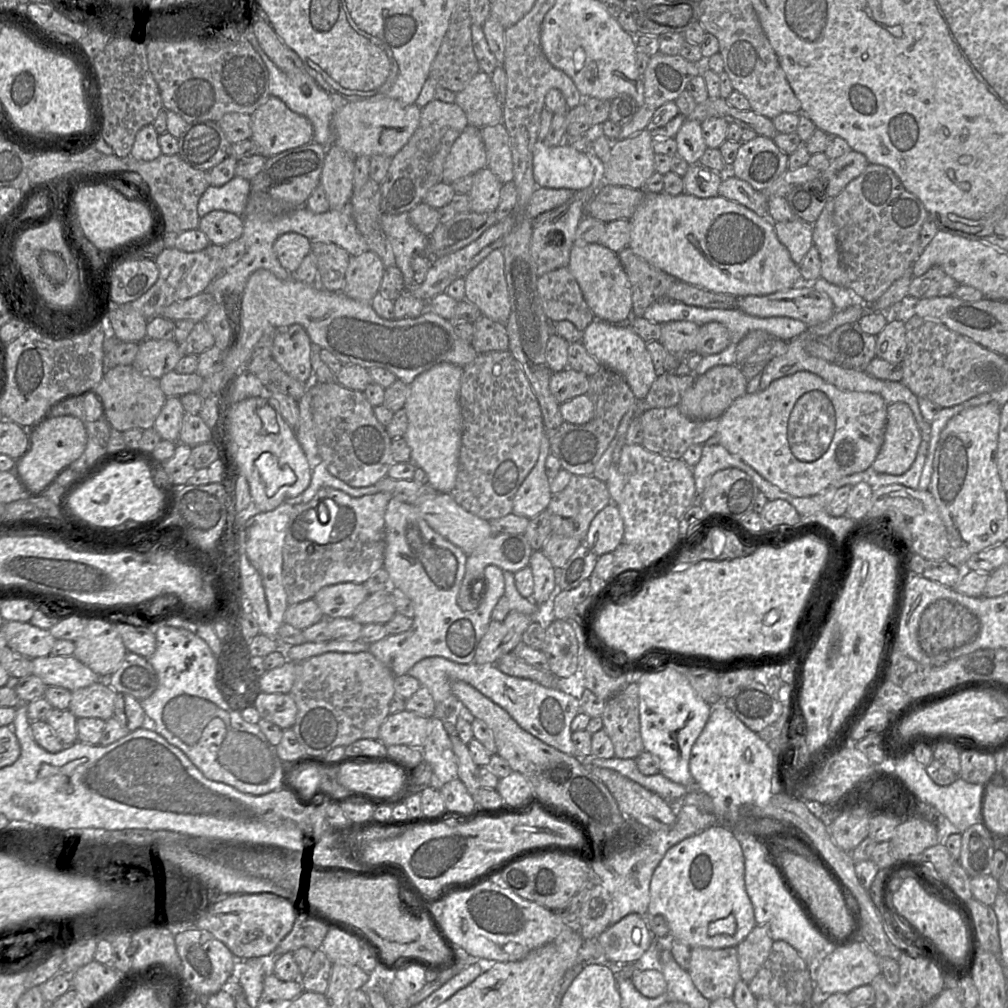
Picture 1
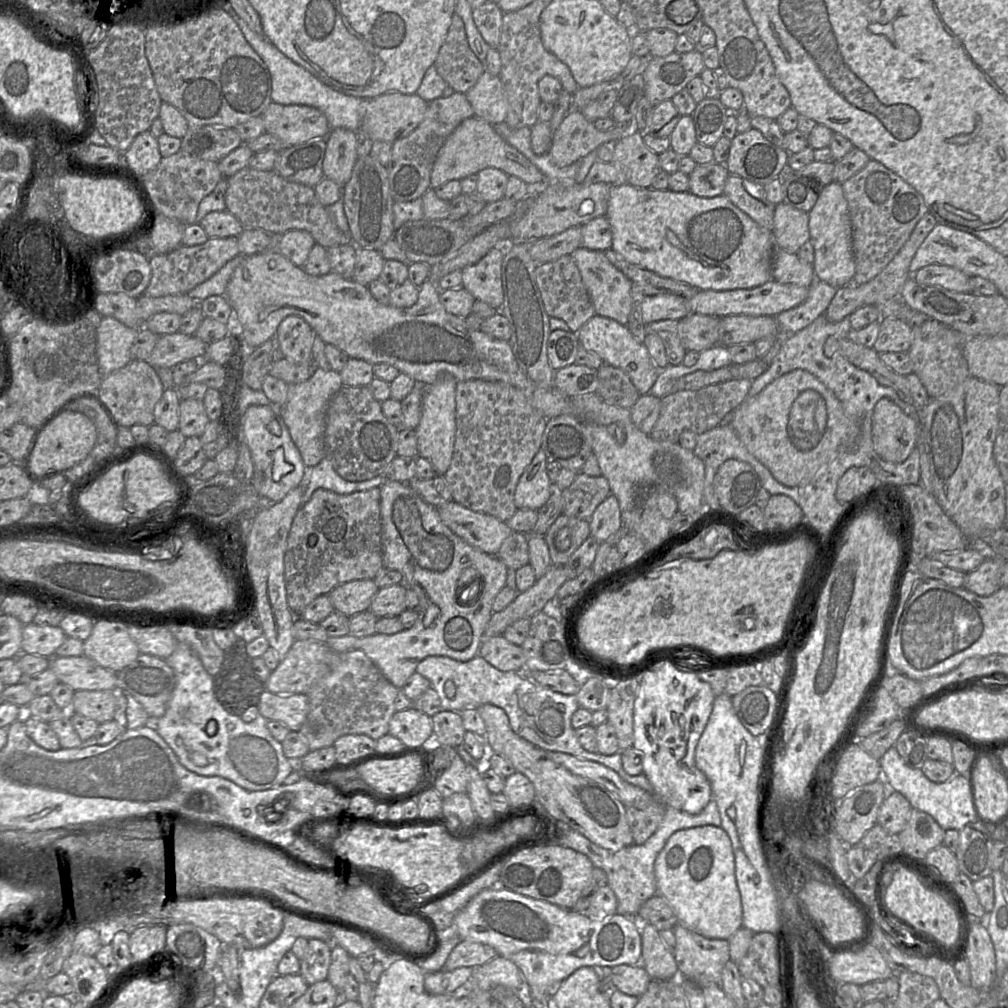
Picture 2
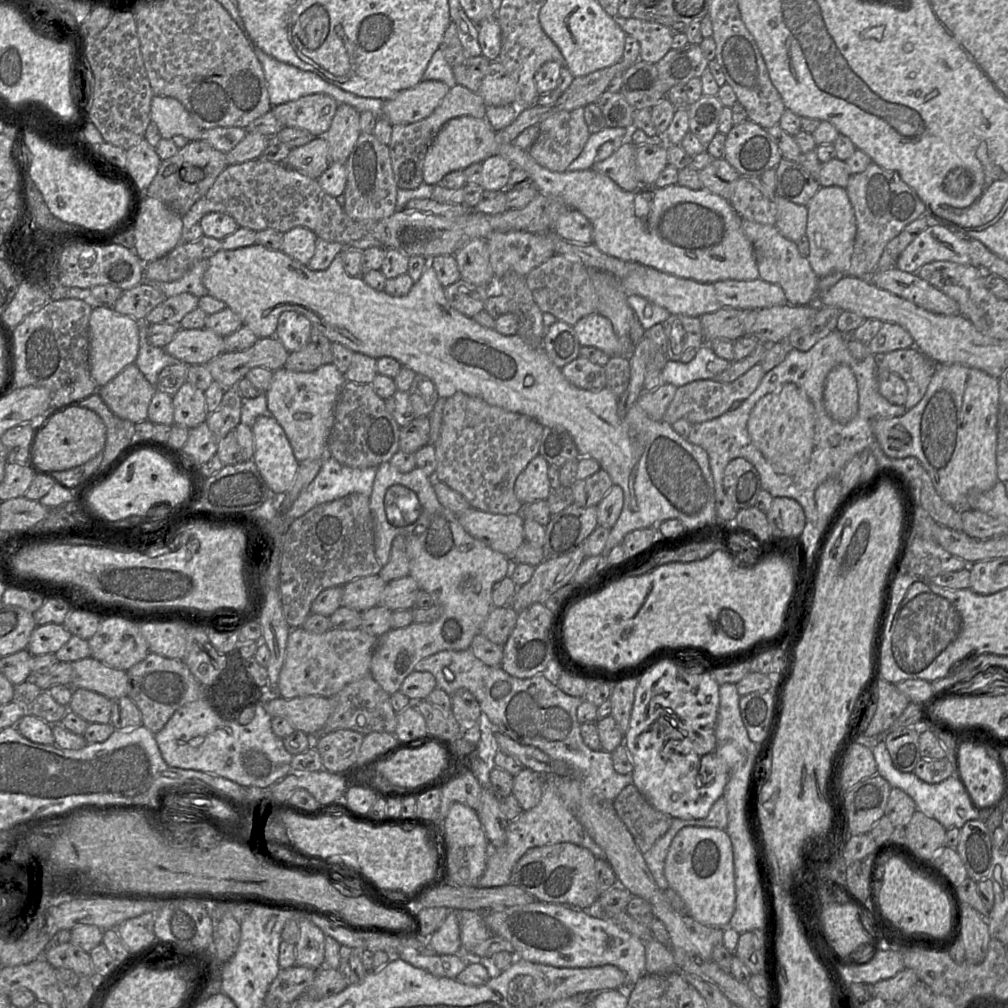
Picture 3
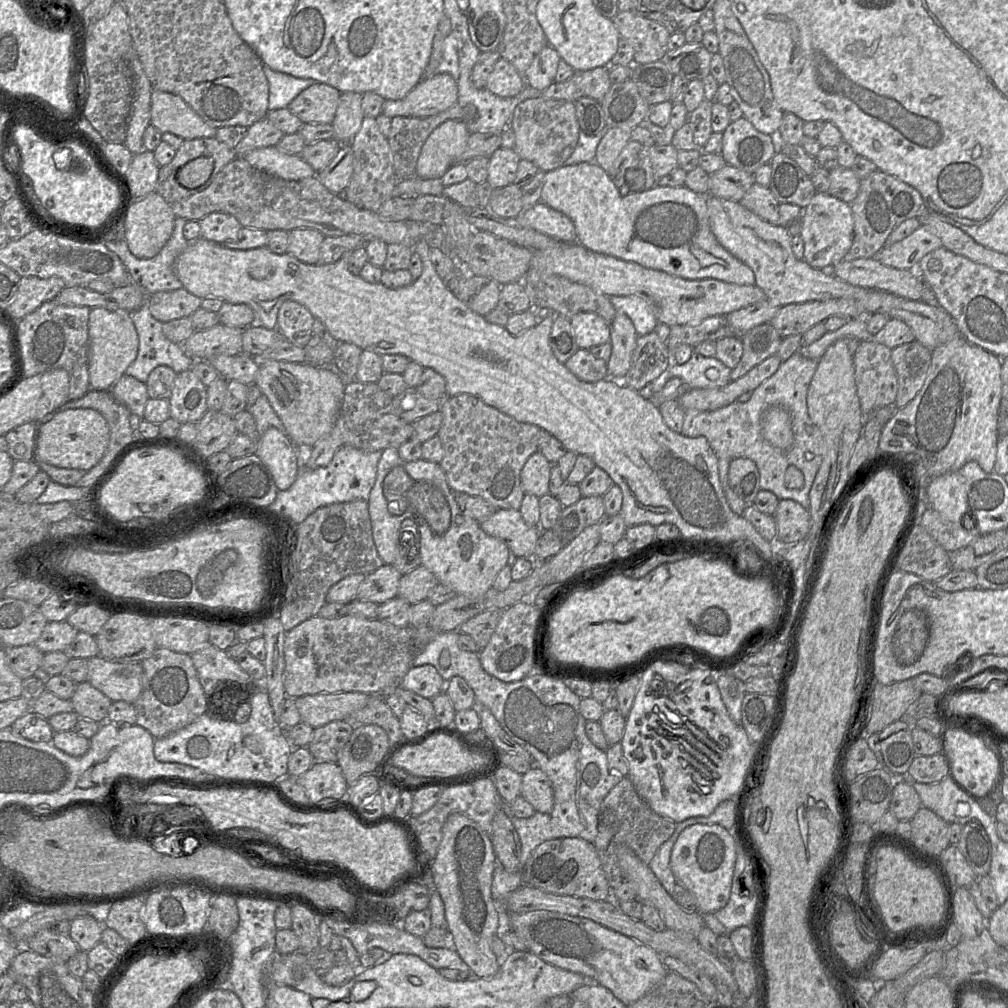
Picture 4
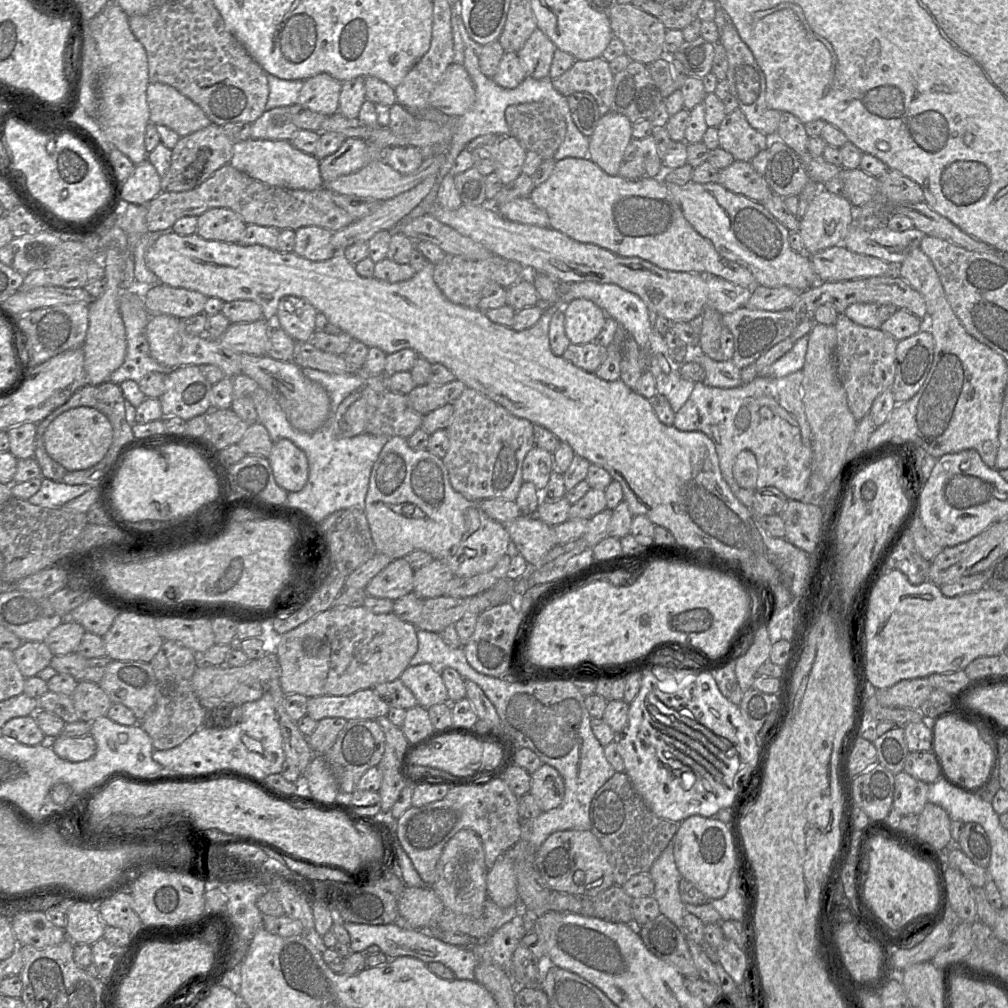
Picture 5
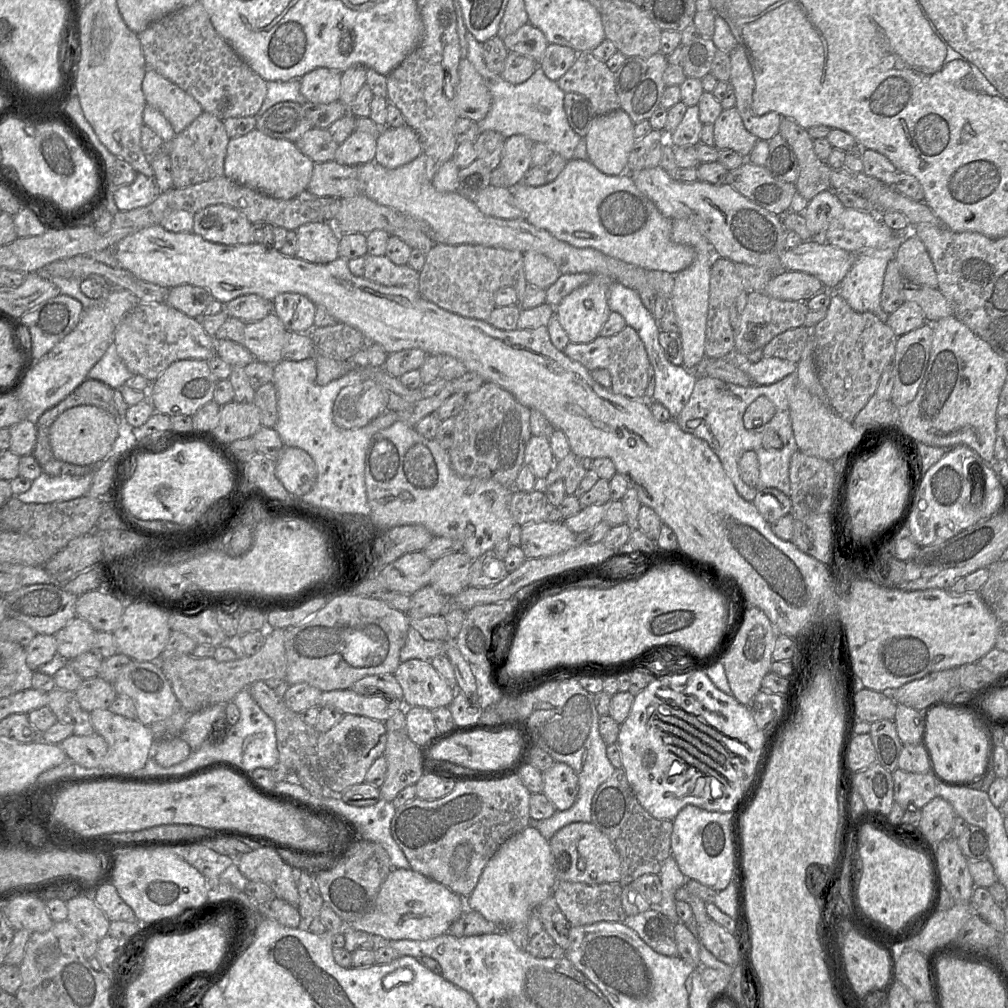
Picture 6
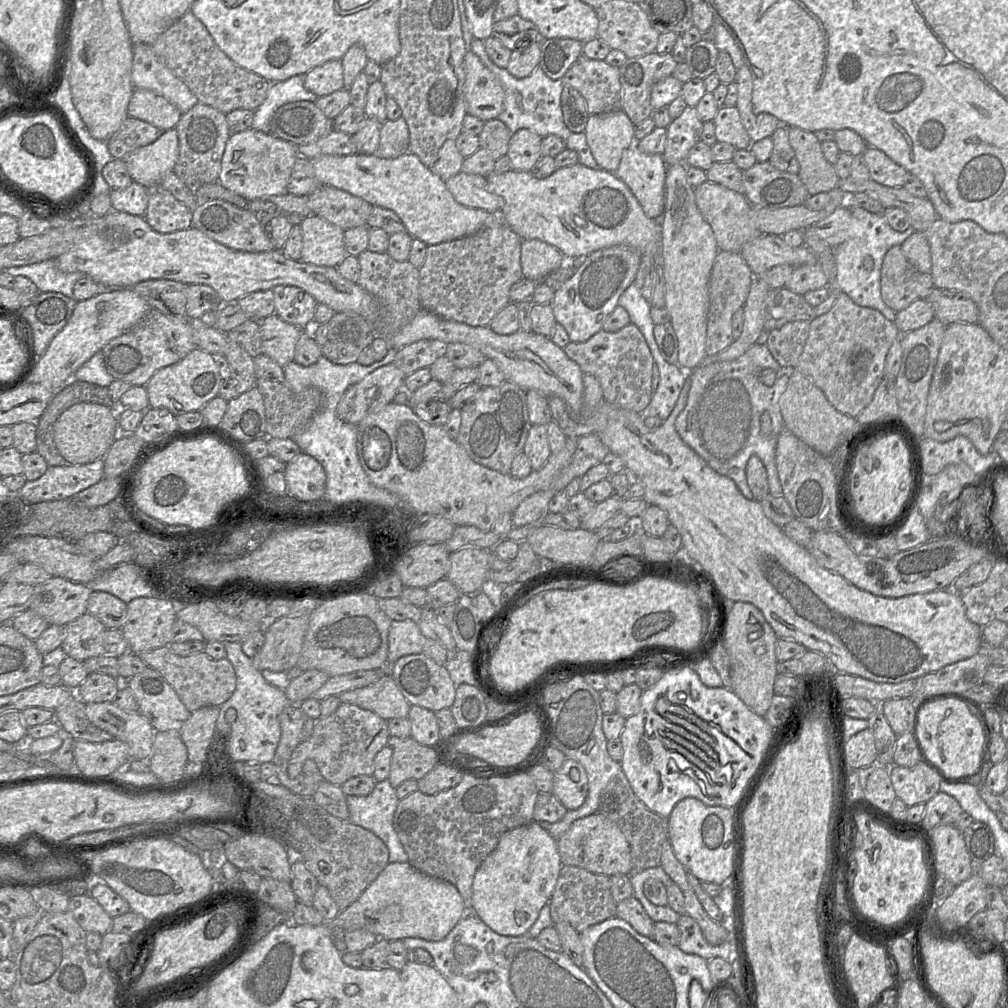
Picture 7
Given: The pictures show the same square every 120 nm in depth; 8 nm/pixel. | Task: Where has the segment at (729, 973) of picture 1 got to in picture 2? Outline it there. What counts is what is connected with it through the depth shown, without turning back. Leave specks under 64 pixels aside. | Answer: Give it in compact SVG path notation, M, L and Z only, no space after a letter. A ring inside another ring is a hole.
M678 923L672 930L675 935L673 955L679 974L700 987L708 984L719 984L721 986L723 968L730 960L728 940L703 937Z

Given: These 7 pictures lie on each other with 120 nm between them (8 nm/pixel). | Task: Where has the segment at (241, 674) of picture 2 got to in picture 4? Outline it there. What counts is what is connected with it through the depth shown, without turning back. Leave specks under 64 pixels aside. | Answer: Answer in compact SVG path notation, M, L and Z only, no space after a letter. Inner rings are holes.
M225 682L207 697L207 714L216 719L233 720L238 707L249 702L250 697L259 688L258 683L240 684Z

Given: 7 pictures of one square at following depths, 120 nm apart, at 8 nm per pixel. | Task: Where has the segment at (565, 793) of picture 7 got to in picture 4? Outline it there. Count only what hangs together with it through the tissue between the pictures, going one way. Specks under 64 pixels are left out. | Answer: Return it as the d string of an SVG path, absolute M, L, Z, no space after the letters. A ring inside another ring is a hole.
M537 766L522 775L520 795L536 812L550 813L554 807L554 790L549 777Z

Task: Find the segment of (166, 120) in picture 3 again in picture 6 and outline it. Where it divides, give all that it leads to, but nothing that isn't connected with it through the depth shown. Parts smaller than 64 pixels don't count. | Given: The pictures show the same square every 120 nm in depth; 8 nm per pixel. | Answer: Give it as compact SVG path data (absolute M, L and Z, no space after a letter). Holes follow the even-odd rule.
M153 69L145 73L142 92L147 105L167 119L176 135L203 113L201 105L190 94Z

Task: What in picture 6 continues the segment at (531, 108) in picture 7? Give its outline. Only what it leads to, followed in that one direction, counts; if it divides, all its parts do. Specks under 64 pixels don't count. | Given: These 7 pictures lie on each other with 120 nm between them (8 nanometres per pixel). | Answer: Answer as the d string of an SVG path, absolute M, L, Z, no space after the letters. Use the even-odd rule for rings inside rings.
M467 30L467 59L481 75L487 85L491 97L491 108L484 119L477 123L479 132L493 130L504 138L523 135L534 143L544 143L553 153L562 156L566 161L574 159L574 151L581 137L570 127L564 110L565 92L556 81L546 77L538 66L531 77L525 82L514 85L505 81L486 66L483 58L482 45Z

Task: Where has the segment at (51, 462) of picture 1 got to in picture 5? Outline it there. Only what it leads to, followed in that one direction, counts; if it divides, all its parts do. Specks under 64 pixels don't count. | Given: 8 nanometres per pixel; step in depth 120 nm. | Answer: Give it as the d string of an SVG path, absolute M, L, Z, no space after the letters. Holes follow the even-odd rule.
M90 407L69 409L57 416L43 434L43 445L48 455L67 469L76 471L96 465L106 455L113 441L113 428L108 418Z

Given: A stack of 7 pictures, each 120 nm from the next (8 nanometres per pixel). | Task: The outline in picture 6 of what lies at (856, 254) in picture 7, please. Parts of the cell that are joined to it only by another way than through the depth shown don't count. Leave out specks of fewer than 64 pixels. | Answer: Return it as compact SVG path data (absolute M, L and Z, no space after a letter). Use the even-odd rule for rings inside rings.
M901 243L896 247L888 247L855 255L850 270L832 292L840 295L854 311L859 313L871 312L883 323L886 323L889 314L881 307L884 275L888 262L895 258L896 251L900 245Z

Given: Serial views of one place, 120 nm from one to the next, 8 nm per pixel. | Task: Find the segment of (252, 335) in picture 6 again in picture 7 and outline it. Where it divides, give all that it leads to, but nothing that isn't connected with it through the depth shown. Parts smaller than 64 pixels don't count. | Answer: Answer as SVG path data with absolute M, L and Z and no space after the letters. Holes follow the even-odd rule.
M273 314L259 323L261 354L280 366L294 361L295 347L304 330Z

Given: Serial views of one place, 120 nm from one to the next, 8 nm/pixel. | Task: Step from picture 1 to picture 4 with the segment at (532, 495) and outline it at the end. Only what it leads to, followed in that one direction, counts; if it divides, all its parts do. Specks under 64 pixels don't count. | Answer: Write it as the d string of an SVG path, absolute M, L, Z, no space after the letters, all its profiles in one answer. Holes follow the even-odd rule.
M536 451L527 459L520 473L521 487L525 494L540 498L549 493L551 466L540 451Z

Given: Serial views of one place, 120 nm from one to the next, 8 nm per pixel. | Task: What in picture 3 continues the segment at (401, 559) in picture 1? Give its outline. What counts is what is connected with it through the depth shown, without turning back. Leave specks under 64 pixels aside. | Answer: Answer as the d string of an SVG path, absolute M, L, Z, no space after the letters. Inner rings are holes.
M384 462L377 467L377 472L376 472L376 477L373 484L372 493L369 496L370 510L374 520L375 555L380 565L383 567L388 563L390 559L391 547L392 547L392 542L394 538L397 535L404 536L406 539L407 555L409 557L409 566L410 566L409 575L417 582L420 590L423 590L432 596L432 598L435 601L435 605L438 605L439 608L441 609L441 616L432 623L414 623L413 622L407 627L399 628L399 629L391 629L388 632L381 635L380 637L378 637L377 645L371 659L370 675L382 687L382 689L385 692L387 692L389 695L395 693L400 689L400 686L403 683L404 679L412 671L415 670L415 665L422 659L444 650L462 651L470 648L473 638L480 633L480 629L482 625L487 619L491 609L494 607L492 603L493 587L495 583L499 582L504 577L506 577L507 568L509 564L509 558L507 556L505 556L504 554L498 551L493 550L484 542L471 536L461 526L461 524L458 521L457 515L452 511L450 511L449 509L445 508L439 502L434 491L433 480L434 480L434 477L430 477L426 475L426 473L418 467L413 469L411 472L402 473L399 470L397 470L394 466L392 466L390 462Z

